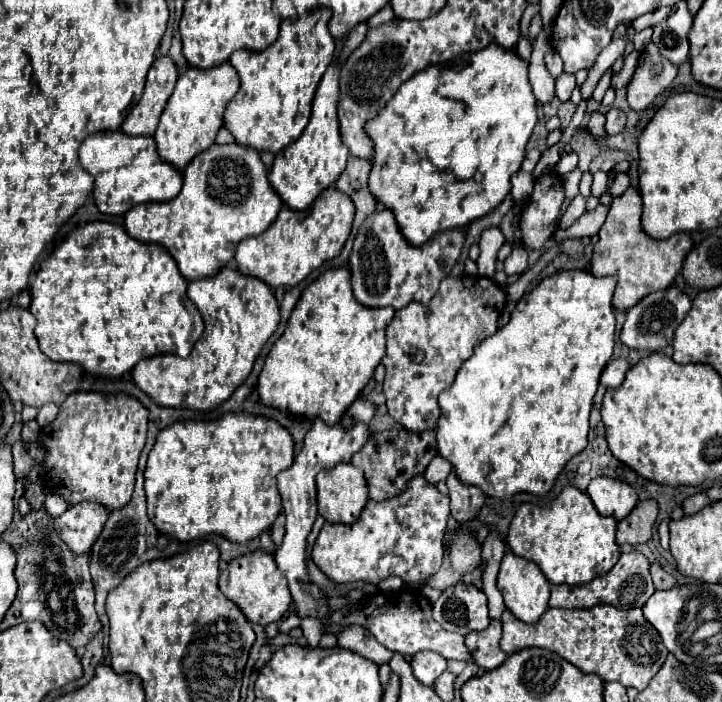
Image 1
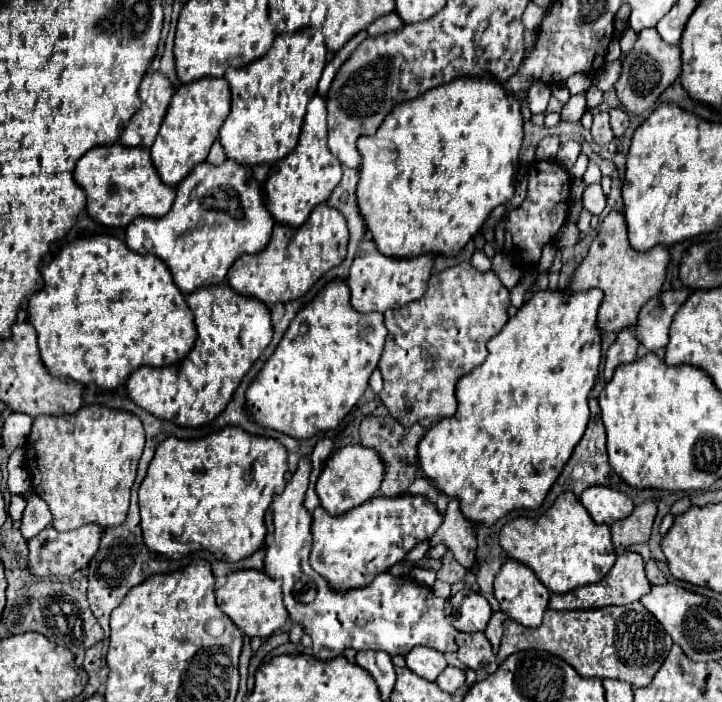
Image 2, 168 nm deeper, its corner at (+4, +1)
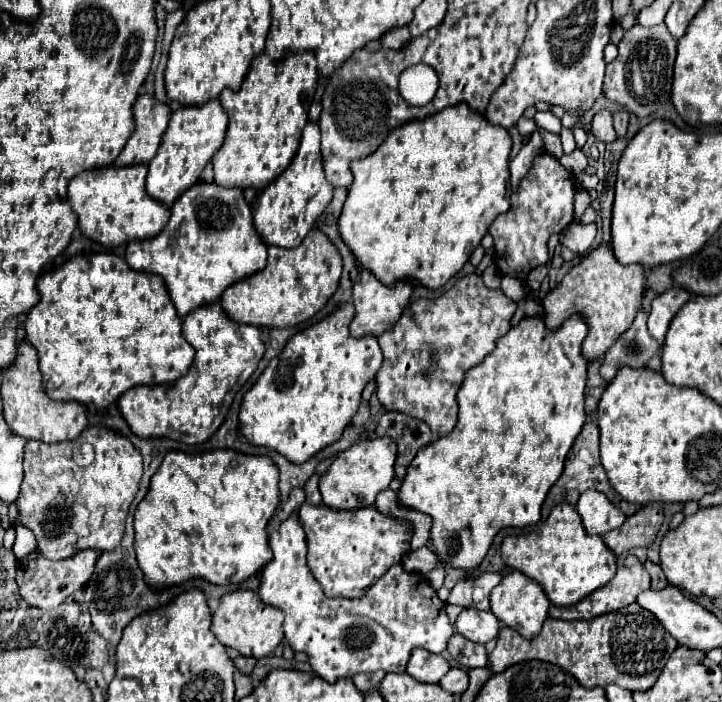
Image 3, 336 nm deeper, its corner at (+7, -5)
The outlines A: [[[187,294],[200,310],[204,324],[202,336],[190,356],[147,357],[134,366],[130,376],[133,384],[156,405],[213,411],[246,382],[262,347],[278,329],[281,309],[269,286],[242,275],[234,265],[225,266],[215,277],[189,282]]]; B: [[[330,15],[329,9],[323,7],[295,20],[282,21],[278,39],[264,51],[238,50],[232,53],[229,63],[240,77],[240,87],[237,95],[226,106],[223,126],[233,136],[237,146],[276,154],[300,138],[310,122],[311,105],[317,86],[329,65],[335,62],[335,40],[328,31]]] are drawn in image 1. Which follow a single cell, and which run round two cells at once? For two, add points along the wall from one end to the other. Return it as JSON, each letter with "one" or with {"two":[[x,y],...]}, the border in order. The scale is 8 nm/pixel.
{"A":"one","B":"one"}

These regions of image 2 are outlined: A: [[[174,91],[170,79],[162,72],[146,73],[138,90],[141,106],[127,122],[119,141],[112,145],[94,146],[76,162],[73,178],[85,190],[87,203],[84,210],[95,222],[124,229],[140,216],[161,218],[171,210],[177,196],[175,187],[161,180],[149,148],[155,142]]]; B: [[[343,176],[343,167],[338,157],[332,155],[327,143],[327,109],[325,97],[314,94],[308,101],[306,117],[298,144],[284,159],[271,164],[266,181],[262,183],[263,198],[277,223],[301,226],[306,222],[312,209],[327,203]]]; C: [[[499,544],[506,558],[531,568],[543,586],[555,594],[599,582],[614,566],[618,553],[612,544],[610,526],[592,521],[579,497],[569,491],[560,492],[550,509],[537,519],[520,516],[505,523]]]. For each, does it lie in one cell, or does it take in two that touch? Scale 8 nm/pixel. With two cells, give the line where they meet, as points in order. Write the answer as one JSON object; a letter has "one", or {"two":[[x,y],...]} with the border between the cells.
{"A":{"two":[[118,143],[130,146],[143,145],[148,149]]},"B":"one","C":"one"}

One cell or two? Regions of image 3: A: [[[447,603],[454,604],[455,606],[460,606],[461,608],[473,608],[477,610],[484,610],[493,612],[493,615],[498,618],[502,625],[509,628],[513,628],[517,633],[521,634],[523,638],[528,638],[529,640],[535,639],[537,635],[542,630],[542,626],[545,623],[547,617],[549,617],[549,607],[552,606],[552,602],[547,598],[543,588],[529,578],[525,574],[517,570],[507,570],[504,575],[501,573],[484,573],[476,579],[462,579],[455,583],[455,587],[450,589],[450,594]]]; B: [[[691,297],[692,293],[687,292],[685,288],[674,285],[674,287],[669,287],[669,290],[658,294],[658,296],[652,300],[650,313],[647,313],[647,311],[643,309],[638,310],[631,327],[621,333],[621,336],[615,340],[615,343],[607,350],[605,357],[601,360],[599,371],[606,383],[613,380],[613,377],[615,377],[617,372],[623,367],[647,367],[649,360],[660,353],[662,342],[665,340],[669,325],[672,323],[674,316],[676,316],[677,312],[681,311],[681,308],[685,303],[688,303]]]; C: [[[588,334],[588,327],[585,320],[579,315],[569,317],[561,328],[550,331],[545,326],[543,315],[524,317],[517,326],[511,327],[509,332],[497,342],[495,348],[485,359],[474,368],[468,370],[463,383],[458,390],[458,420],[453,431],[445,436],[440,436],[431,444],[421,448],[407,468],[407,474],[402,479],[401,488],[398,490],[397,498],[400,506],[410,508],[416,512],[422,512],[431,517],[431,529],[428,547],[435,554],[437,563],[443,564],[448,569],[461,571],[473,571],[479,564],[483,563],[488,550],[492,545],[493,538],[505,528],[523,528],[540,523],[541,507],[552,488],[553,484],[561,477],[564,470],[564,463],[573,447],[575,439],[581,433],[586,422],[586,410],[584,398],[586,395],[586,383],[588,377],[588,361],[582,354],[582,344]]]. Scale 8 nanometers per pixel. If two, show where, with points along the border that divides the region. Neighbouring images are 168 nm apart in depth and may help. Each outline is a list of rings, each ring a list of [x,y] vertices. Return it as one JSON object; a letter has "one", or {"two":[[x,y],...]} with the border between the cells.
{"A":{"two":[[502,575],[489,592],[490,610]]},"B":{"two":[[649,313],[646,321],[647,329],[649,334],[661,343]]},"C":"one"}

